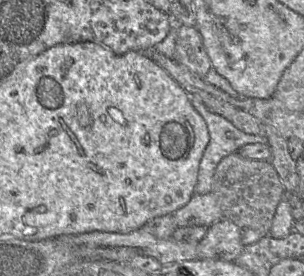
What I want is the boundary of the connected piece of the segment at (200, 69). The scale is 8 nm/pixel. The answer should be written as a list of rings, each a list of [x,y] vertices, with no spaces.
[[[181,25],[177,29],[173,60],[202,79],[212,67],[202,37],[195,27]]]

